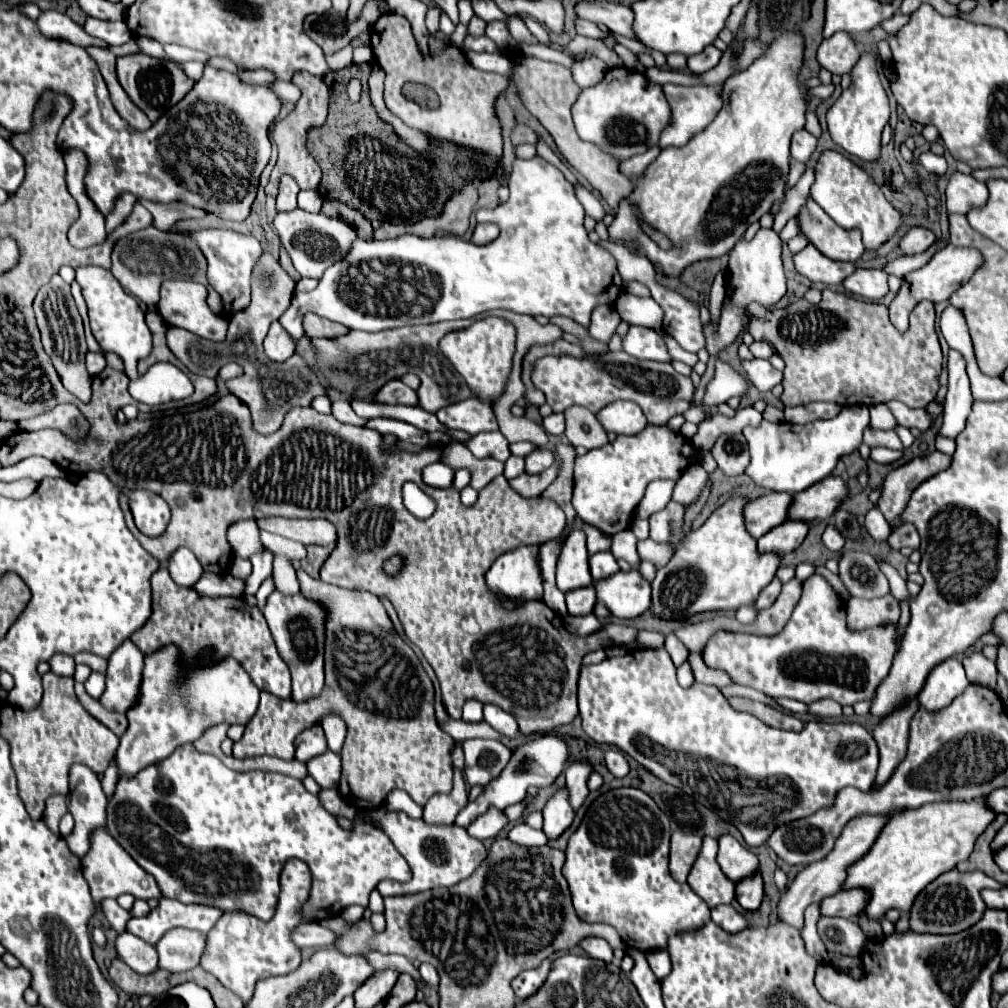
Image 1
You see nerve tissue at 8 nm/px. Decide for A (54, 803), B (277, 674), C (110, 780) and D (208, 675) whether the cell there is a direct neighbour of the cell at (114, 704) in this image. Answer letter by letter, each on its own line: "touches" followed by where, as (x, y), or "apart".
A: apart
B: touches (137, 647)
C: apart
D: touches (140, 686)

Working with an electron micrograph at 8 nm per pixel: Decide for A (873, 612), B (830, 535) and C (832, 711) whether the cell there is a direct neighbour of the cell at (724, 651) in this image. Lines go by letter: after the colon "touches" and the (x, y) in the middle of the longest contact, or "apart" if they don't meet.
A: touches (862, 629)
B: apart
C: touches (827, 698)

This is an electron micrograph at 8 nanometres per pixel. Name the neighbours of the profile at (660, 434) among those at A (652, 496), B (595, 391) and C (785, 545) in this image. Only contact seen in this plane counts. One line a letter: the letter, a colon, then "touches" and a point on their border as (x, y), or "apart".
A: touches (647, 486)
B: touches (657, 424)
C: apart

